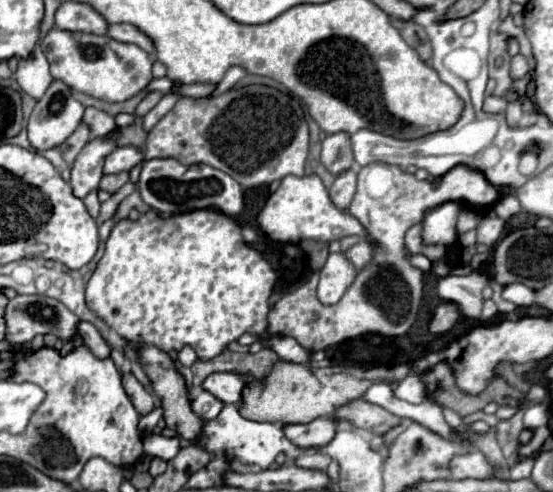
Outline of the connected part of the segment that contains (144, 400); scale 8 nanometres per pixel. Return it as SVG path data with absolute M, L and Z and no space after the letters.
M123 370L121 372L121 380L123 380L123 388L131 400L131 404L135 406L135 410L145 416L149 414L153 408L155 408L155 398L153 394L129 372L129 370Z

